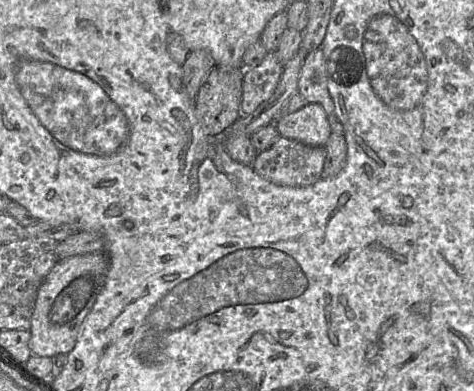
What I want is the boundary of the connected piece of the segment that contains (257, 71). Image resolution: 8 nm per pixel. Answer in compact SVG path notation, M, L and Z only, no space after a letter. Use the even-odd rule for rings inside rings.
M276 51L267 52L259 65L244 70L241 115L251 114L271 97L283 71L284 66Z

